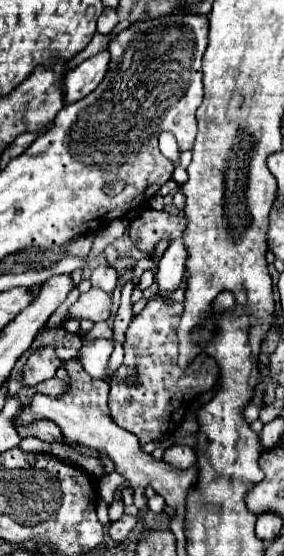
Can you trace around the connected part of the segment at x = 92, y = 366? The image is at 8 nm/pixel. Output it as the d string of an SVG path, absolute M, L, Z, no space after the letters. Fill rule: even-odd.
M96 339L92 343L84 343L78 355L84 371L94 379L104 379L106 363L110 359L112 349L114 349L112 339Z

